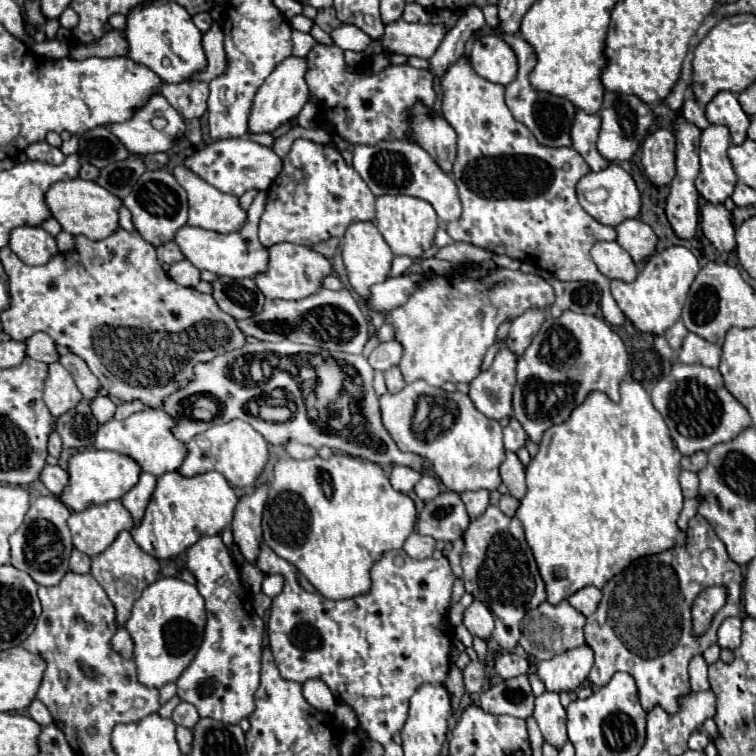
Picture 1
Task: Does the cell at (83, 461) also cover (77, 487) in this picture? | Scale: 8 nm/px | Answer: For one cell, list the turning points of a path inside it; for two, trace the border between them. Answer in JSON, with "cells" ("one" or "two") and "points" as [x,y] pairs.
{"cells":"one","points":[[86,475]]}

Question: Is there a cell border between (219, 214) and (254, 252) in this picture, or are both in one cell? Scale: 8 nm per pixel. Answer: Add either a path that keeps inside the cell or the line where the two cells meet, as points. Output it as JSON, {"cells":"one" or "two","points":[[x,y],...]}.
{"cells":"two","points":[[187,225],[196,228],[211,230],[214,232],[219,232],[222,234],[229,234],[232,232],[237,232],[246,223],[247,211]]}

